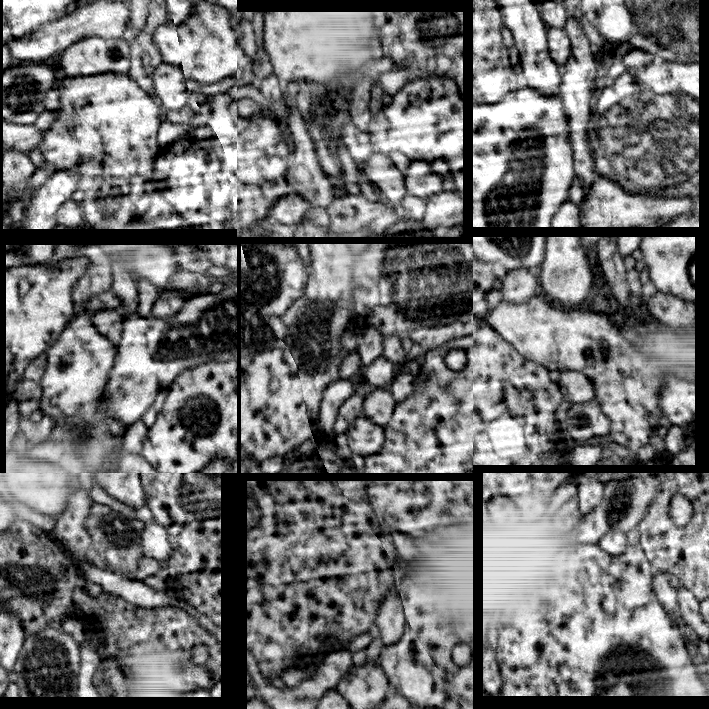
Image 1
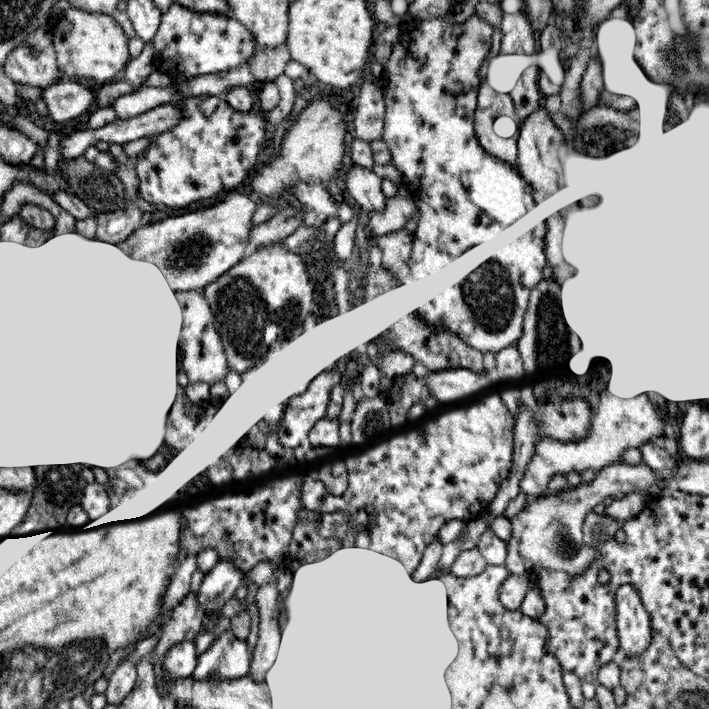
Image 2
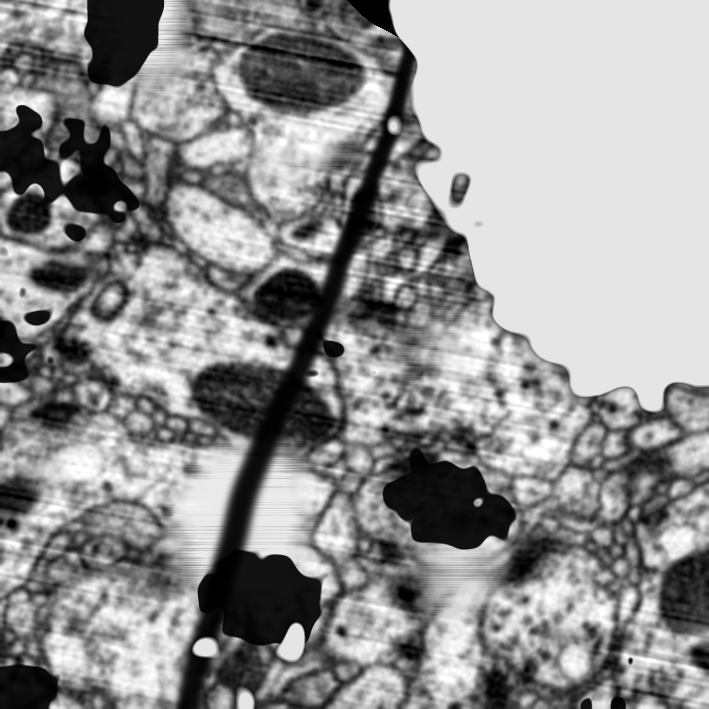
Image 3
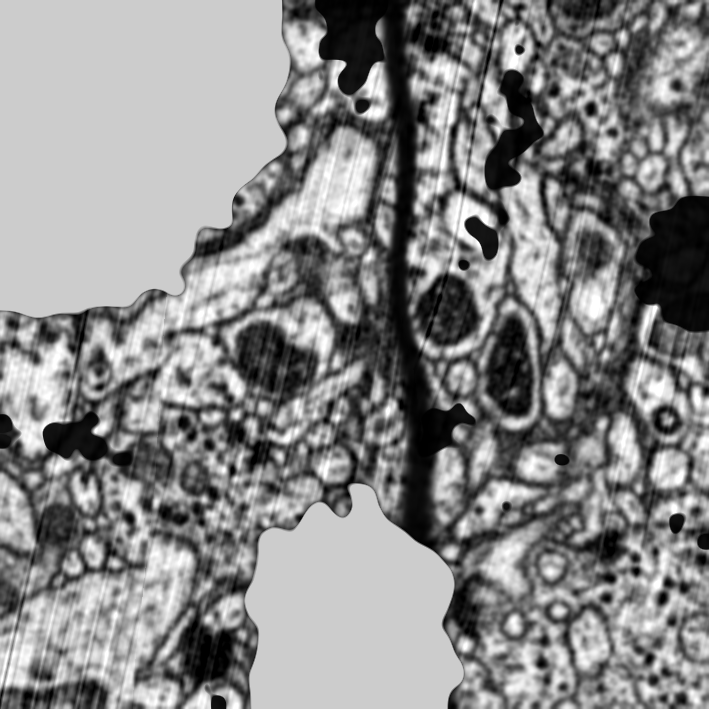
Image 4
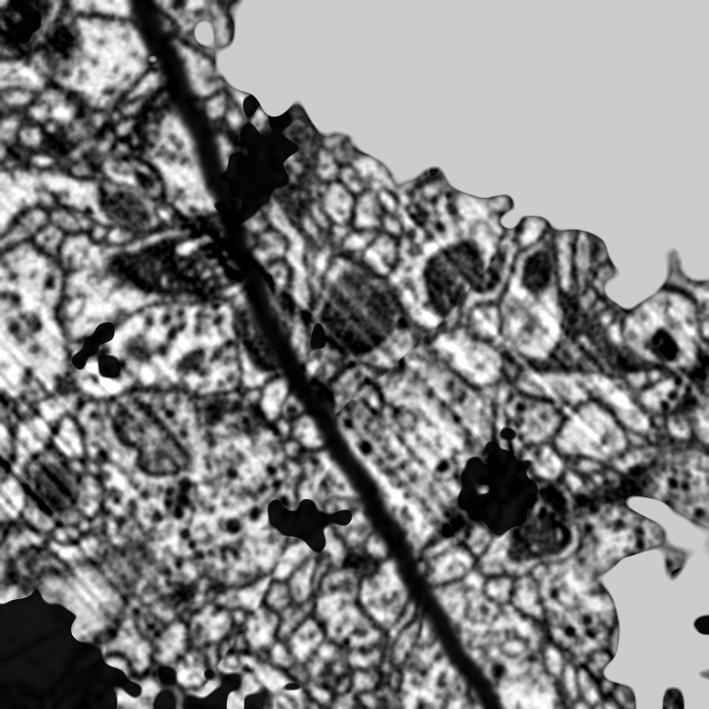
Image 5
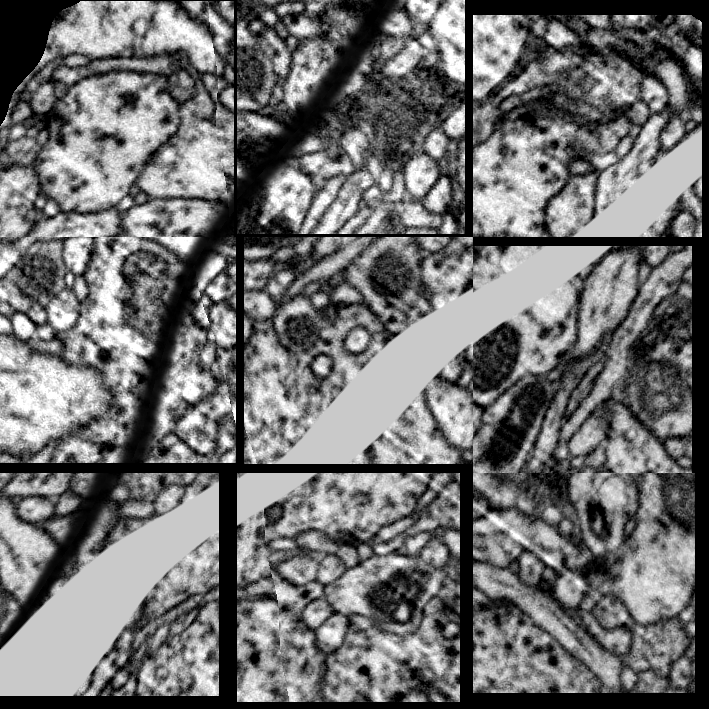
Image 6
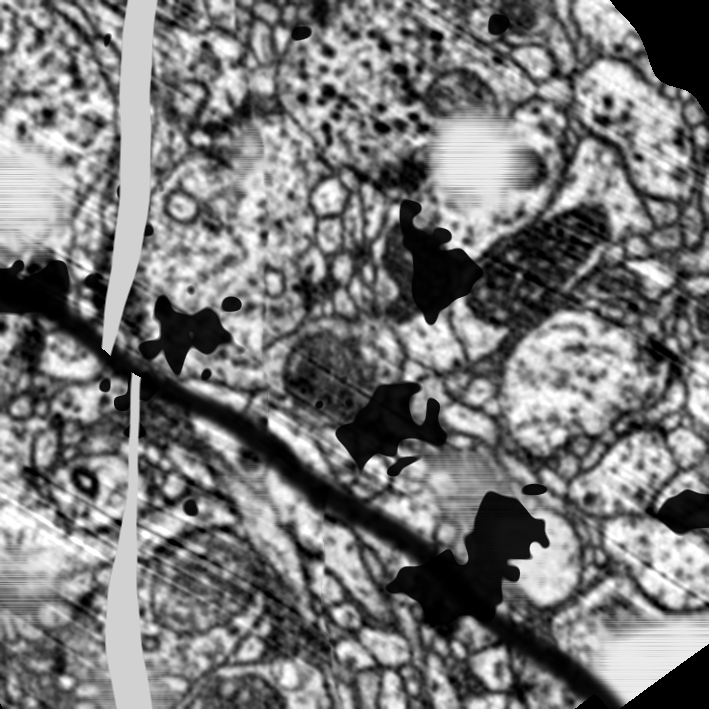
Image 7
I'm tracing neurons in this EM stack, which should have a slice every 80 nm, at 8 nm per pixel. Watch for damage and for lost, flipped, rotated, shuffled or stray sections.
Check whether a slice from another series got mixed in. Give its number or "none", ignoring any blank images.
3

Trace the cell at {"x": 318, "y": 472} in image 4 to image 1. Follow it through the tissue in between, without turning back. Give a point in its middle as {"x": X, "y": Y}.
{"x": 365, "y": 438}

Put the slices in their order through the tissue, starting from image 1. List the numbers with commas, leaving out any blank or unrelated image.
1, 7, 5, 6, 2, 4

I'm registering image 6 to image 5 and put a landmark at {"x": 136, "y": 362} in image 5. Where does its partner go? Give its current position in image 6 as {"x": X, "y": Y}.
{"x": 175, "y": 235}

